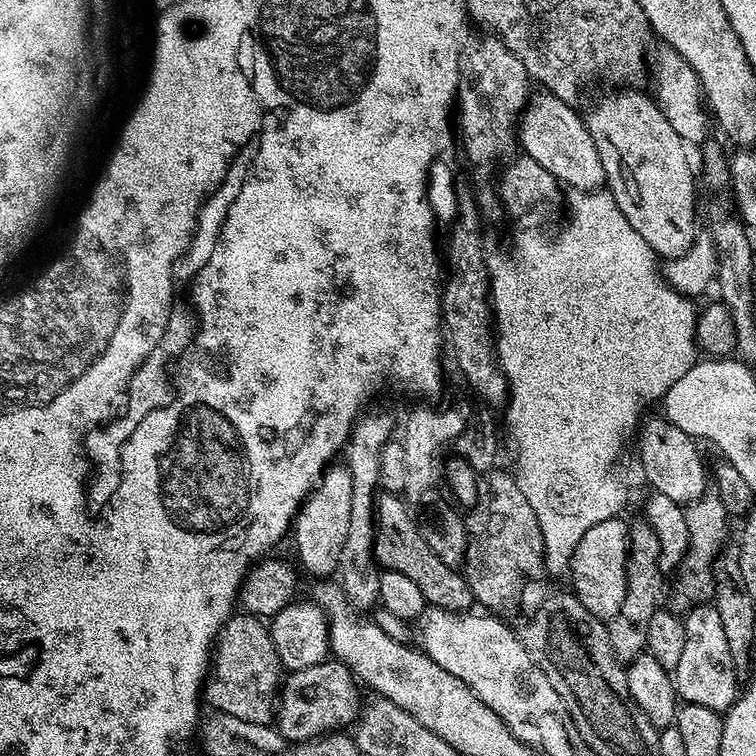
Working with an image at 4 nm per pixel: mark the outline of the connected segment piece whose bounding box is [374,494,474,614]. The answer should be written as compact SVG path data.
M384 494L376 502L376 539L374 551L381 569L406 574L418 590L422 590L425 605L444 608L447 612L467 613L474 604L471 586L459 573L446 566L427 544L421 526L412 521L409 505L399 495Z

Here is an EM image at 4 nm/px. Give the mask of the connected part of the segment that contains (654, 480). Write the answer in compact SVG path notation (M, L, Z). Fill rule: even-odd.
M657 418L640 432L640 464L644 467L644 476L648 479L649 489L658 494L666 494L670 502L687 506L705 495L704 460L700 457L697 441L678 430L670 421Z

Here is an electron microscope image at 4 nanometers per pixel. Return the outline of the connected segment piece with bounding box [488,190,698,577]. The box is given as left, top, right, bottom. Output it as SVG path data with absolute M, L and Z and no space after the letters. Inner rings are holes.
M607 190L573 191L568 200L568 221L564 229L556 237L547 236L540 228L524 228L512 240L509 252L492 252L488 258L488 279L490 281L490 307L494 317L494 351L504 377L508 379L508 398L504 412L504 424L508 427L508 436L512 439L512 448L516 451L516 468L514 475L522 494L526 494L526 502L530 502L530 510L534 510L534 518L538 518L538 526L542 530L544 543L544 566L547 575L569 575L574 558L574 550L578 550L578 542L582 542L582 534L590 530L590 526L598 526L598 522L606 522L619 517L624 508L624 488L620 484L612 484L612 463L616 460L616 451L624 440L624 435L637 427L636 419L640 416L644 404L651 400L659 401L698 362L698 345L696 343L695 308L689 297L668 285L661 269L656 268L658 257L656 251L649 246L646 238L626 222L622 210L614 202L612 193Z

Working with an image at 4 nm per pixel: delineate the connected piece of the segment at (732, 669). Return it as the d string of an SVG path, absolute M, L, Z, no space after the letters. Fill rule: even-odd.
M700 602L689 608L692 609L688 616L683 617L686 642L674 673L676 694L683 703L706 706L723 714L738 699L738 669L732 661L730 645L726 643L726 630L722 630L722 618L718 618L718 610L711 603Z

